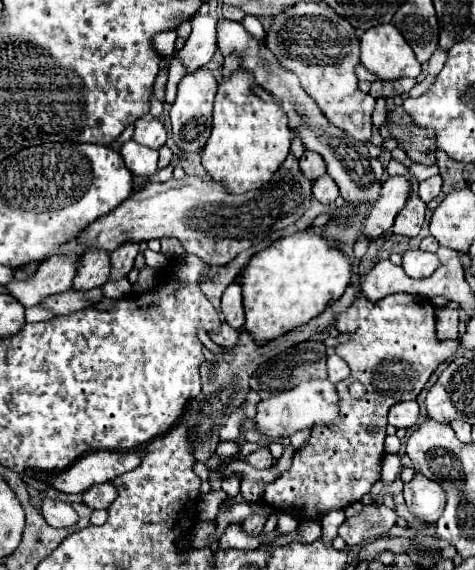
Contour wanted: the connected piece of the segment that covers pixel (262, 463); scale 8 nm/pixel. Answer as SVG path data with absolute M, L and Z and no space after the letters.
M259 447L257 451L253 451L251 455L247 455L246 457L229 458L225 460L222 465L226 465L234 460L247 461L247 463L251 463L251 465L253 465L253 467L257 467L257 469L267 469L267 467L271 467L271 465L273 465L273 457L271 457L269 447Z

